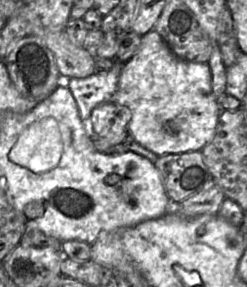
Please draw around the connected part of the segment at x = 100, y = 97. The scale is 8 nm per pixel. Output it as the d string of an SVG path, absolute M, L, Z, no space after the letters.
M116 59L113 61L113 67L108 71L95 72L86 78L63 78L63 85L66 85L72 92L82 120L88 120L92 110L99 104L113 101L118 86L119 76L124 65L124 63Z

